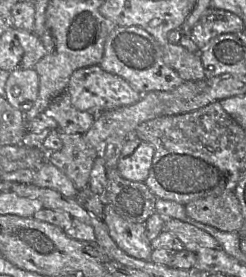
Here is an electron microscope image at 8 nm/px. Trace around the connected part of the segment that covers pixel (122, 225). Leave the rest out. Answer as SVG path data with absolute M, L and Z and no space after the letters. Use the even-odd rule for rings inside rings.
M105 204L103 212L103 221L117 246L136 259L150 260L153 248L145 237L146 222L126 221L111 204Z

